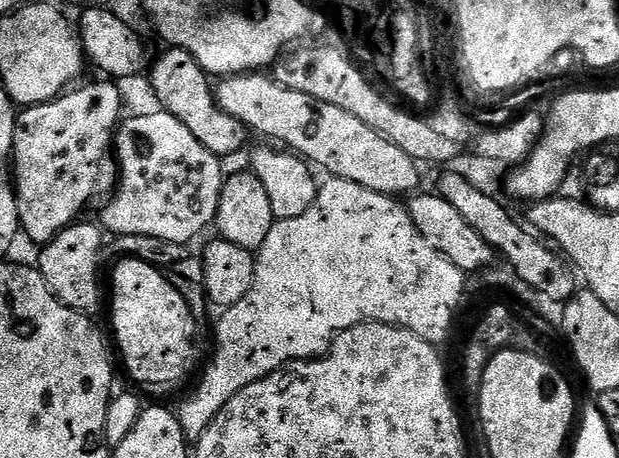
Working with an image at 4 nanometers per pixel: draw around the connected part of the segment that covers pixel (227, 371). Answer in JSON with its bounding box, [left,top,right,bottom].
[179,176,467,439]

